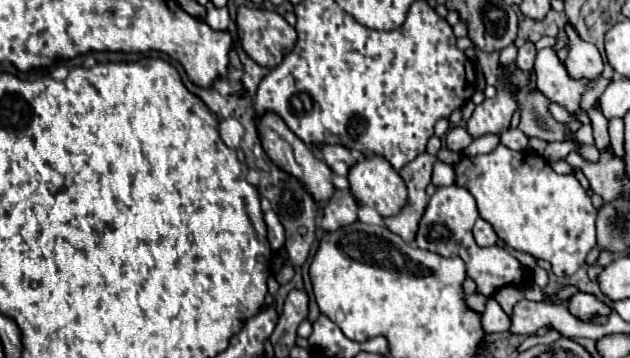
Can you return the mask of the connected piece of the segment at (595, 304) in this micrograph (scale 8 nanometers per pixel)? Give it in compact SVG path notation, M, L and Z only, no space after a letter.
M580 291L580 293L576 293L576 295L570 299L570 313L572 313L576 319L584 321L584 323L592 323L592 319L598 317L598 315L610 317L612 309L610 309L610 305L602 303L602 301L600 301L598 297L594 297L592 293Z

